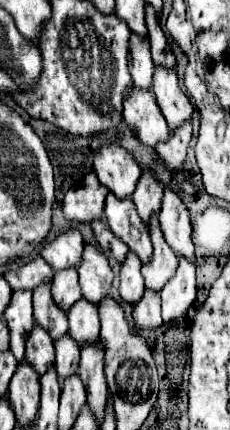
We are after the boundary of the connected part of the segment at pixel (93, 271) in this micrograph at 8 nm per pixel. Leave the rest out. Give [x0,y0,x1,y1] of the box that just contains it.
[78,242,114,302]

